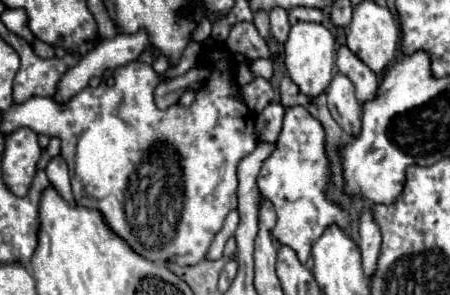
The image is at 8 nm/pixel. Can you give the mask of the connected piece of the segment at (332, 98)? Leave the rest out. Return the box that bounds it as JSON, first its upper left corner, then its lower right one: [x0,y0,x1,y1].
[327,74,361,136]

